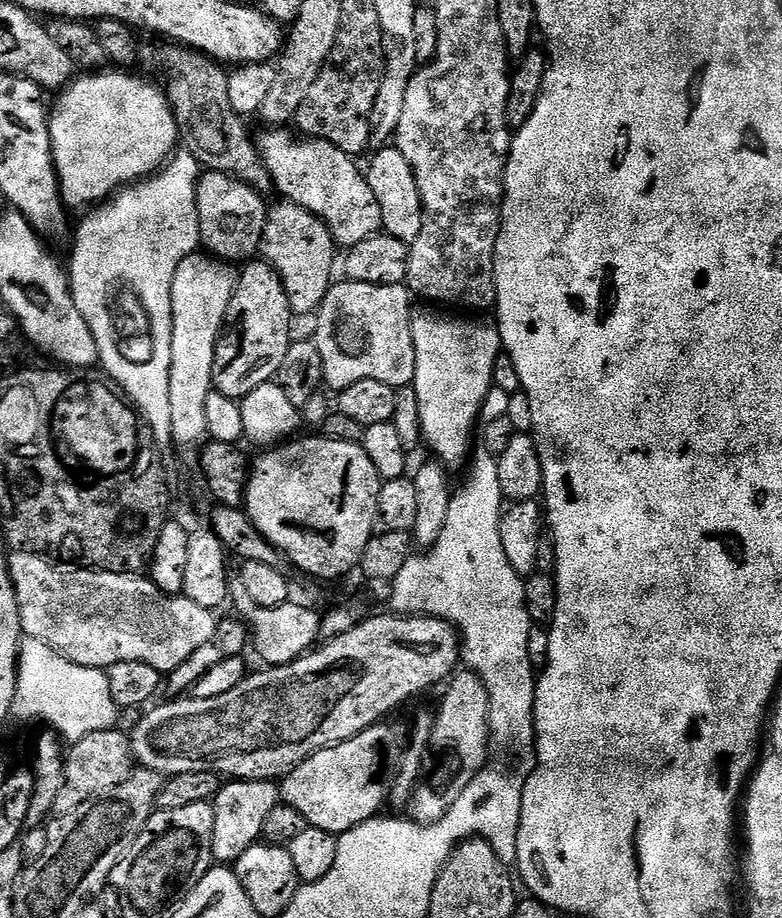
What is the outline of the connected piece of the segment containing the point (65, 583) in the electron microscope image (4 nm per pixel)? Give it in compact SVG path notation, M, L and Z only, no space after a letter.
M12 552L8 556L8 577L12 580L12 589L16 591L17 614L20 616L20 630L27 639L37 640L50 645L55 652L70 658L70 662L78 662L78 666L90 666L107 670L118 662L146 662L146 666L154 666L162 674L170 674L178 666L182 666L203 644L208 644L210 638L214 638L218 623L213 609L203 608L194 602L190 602L183 594L179 596L167 596L158 590L158 586L151 579L137 574L114 574L113 572L100 572L90 568L61 566L56 562L49 562L45 557L26 554L25 552Z

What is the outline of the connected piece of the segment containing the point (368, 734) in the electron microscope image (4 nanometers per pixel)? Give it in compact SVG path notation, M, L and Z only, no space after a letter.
M388 722L374 724L365 732L358 733L346 742L336 744L333 748L323 748L307 756L297 768L293 768L279 781L278 796L285 804L289 804L298 814L302 814L305 825L318 830L326 830L333 834L349 832L354 826L366 823L373 819L376 812L383 806L389 795L390 788L384 784L384 759L392 748L392 728Z

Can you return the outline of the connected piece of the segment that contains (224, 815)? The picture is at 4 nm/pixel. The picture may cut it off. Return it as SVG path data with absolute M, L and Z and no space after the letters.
M232 780L225 783L211 801L214 824L212 826L212 858L217 865L232 866L250 846L260 840L262 825L270 810L278 802L273 781Z

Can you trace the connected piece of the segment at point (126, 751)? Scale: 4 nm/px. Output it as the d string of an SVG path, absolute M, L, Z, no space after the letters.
M119 727L98 730L94 734L86 734L86 738L75 741L67 749L64 761L64 781L62 790L58 790L56 816L70 814L82 802L94 800L98 796L105 796L114 786L122 786L126 778L130 778L134 771L132 758L132 741L127 731L120 732Z

